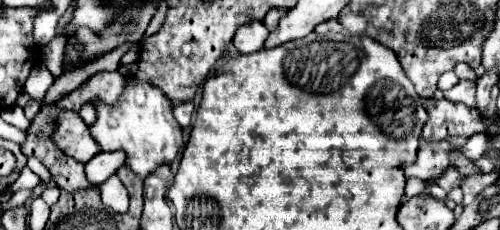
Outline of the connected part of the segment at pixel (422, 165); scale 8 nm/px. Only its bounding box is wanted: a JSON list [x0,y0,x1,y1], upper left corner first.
[404,141,450,181]

